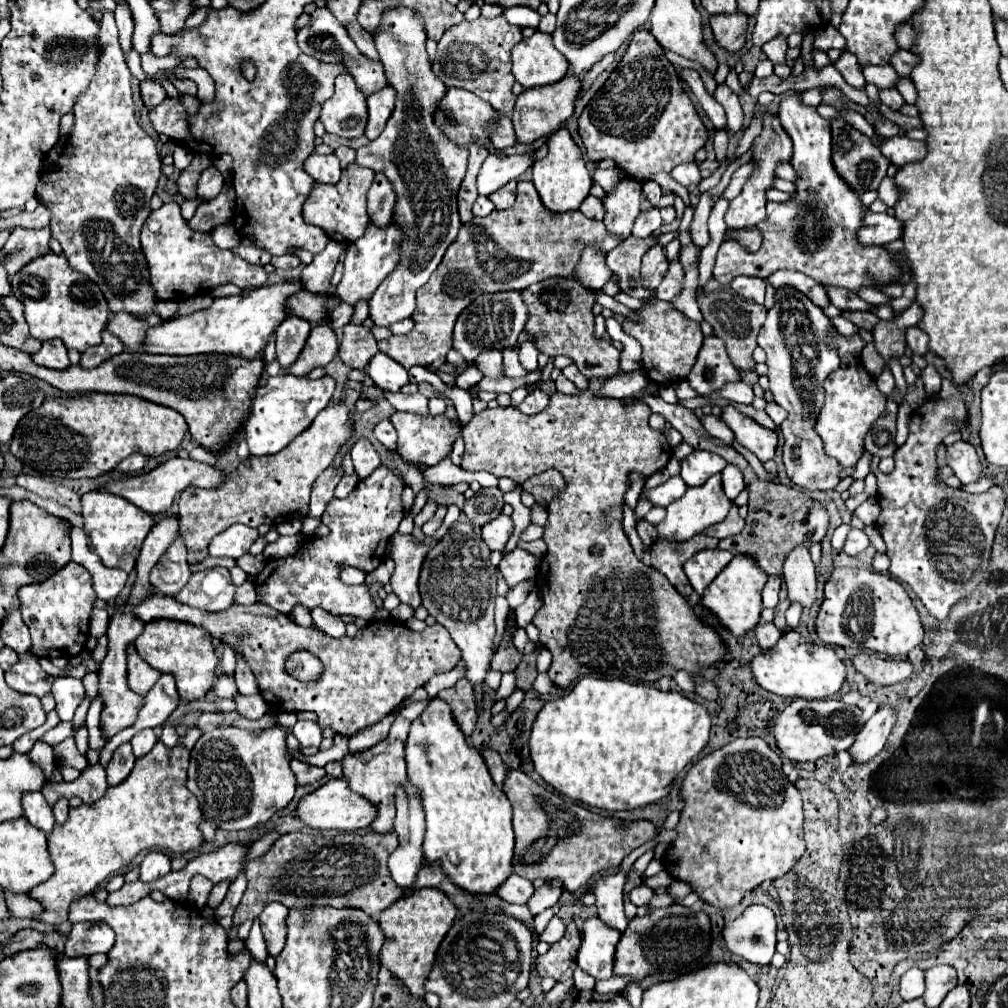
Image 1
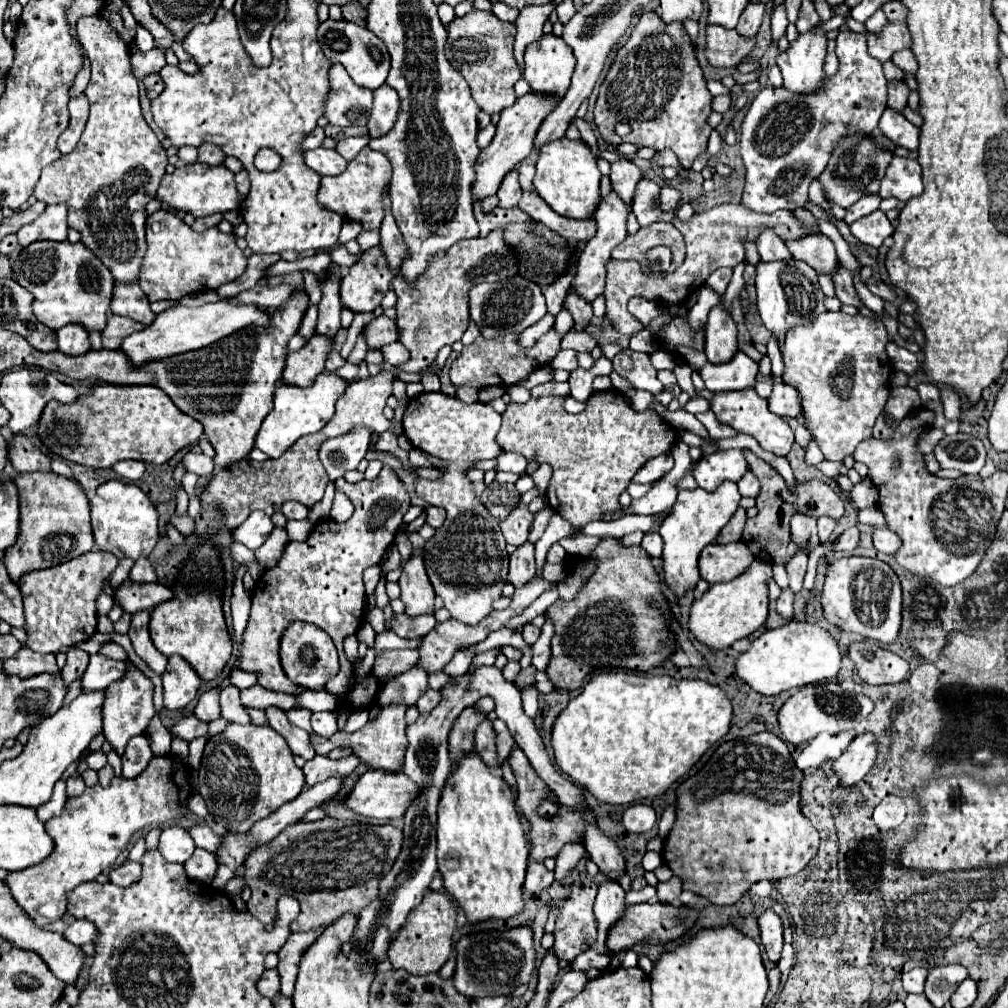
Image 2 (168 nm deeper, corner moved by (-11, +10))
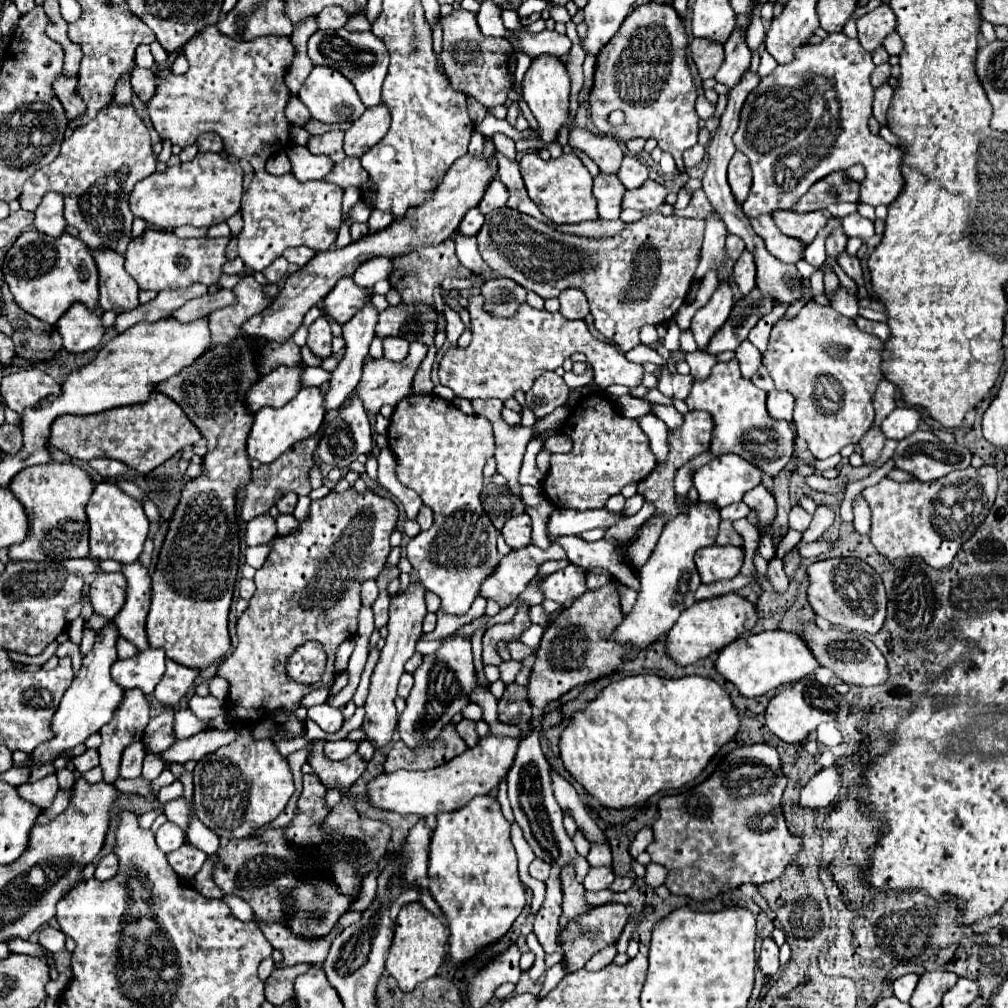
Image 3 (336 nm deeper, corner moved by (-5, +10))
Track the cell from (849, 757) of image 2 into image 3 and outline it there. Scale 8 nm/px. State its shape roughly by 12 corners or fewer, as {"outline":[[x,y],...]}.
{"outline":[[837,766],[815,774],[801,790],[799,806],[821,810],[841,790]]}

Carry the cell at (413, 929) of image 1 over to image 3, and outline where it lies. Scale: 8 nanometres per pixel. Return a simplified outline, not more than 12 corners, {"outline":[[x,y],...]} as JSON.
{"outline":[[421,902],[401,908],[385,960],[401,990],[437,974],[449,936]]}

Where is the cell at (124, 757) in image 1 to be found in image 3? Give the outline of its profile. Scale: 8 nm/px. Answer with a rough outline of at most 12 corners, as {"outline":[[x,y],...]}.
{"outline":[[141,742],[125,748],[121,778],[141,776],[145,748]]}

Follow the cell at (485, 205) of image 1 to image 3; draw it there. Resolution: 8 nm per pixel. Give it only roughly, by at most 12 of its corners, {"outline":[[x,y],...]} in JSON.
{"outline":[[477,208],[465,214],[459,234],[477,236],[485,216]]}

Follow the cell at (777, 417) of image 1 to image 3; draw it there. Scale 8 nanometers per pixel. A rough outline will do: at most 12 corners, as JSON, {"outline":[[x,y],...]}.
{"outline":[[771,390],[767,410],[773,418],[791,422],[793,396]]}

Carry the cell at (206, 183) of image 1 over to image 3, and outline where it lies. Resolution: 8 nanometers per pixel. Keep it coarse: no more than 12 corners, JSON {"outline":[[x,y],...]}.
{"outline":[[215,152],[137,182],[153,230],[215,226],[239,210],[243,168]]}

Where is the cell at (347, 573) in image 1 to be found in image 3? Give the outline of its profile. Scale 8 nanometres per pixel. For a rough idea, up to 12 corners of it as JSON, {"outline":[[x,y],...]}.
{"outline":[[373,580],[363,584],[361,594],[365,606],[373,606],[379,596]]}

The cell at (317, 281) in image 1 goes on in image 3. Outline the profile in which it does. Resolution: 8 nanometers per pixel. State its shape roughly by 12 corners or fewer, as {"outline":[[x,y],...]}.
{"outline":[[319,316],[307,346],[317,358],[331,356],[331,326]]}

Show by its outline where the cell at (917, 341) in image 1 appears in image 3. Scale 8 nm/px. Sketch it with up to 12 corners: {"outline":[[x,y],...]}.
{"outline":[[839,254],[837,262],[849,278],[863,284],[861,264],[857,256]]}

